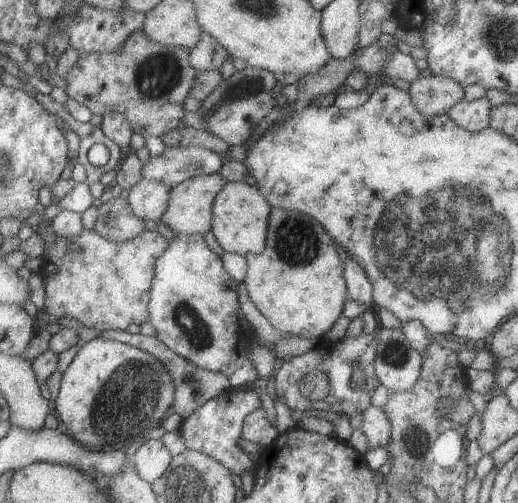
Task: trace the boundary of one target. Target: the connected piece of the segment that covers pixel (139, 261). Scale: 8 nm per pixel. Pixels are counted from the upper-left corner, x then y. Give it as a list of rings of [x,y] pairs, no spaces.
[[[51,226],[35,228],[36,234],[44,241],[44,264],[40,276],[45,284],[45,312],[38,312],[35,331],[46,328],[50,322],[59,318],[72,318],[81,323],[82,327],[94,328],[99,331],[123,330],[130,324],[141,325],[150,321],[148,305],[150,291],[154,280],[156,261],[168,246],[167,240],[159,232],[144,230],[135,239],[115,243],[101,237],[94,229],[81,230],[74,238],[59,237]]]

